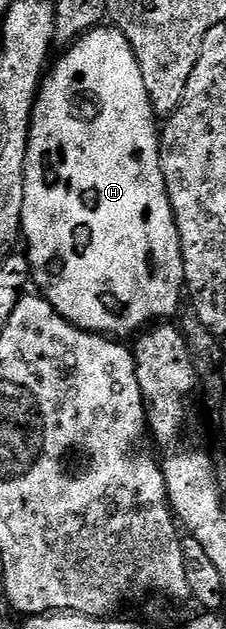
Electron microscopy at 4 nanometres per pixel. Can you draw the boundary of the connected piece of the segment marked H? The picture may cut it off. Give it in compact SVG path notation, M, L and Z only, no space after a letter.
M101 24L88 34L83 34L77 42L71 43L65 50L68 51L57 60L56 67L54 62L50 73L43 79L36 104L32 108L32 127L28 129L20 224L23 241L25 243L28 241L26 256L32 265L31 281L34 286L36 282L35 289L55 308L56 313L75 324L78 329L91 330L93 334L103 334L117 340L128 340L128 337L131 339L137 332L161 320L172 320L180 310L180 298L182 302L182 295L186 290L180 237L160 167L158 115L152 110L150 96L142 80L142 68L138 68L136 53L130 48L130 40L126 40L126 36L122 36L120 30L108 24Z

